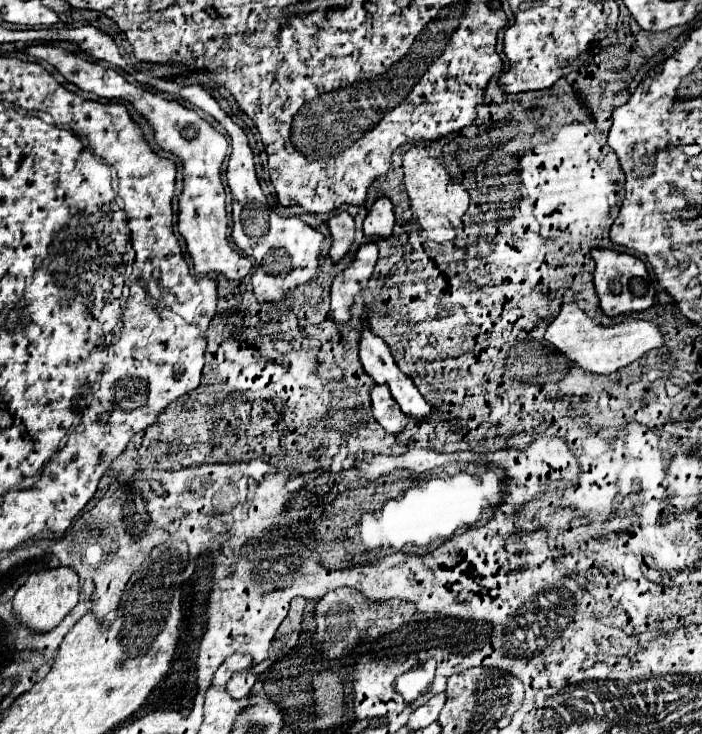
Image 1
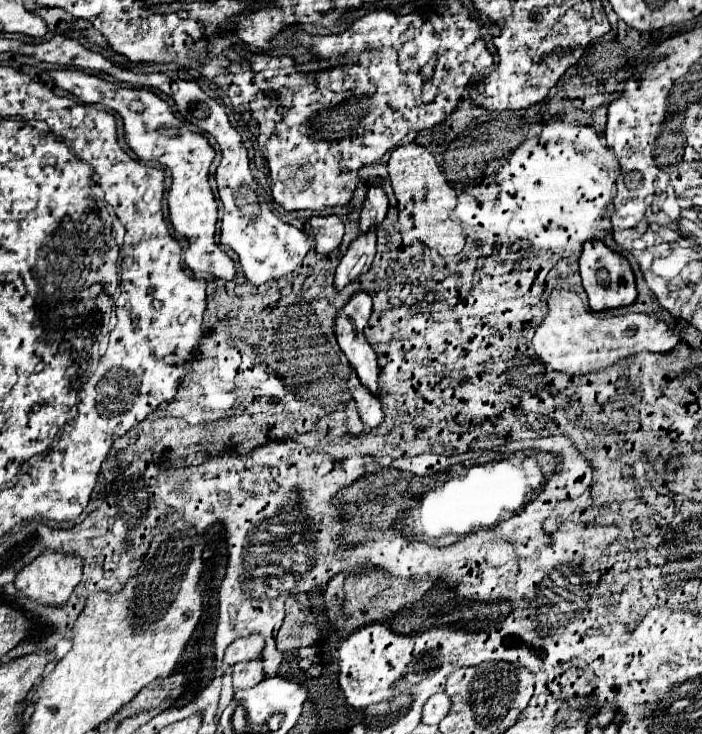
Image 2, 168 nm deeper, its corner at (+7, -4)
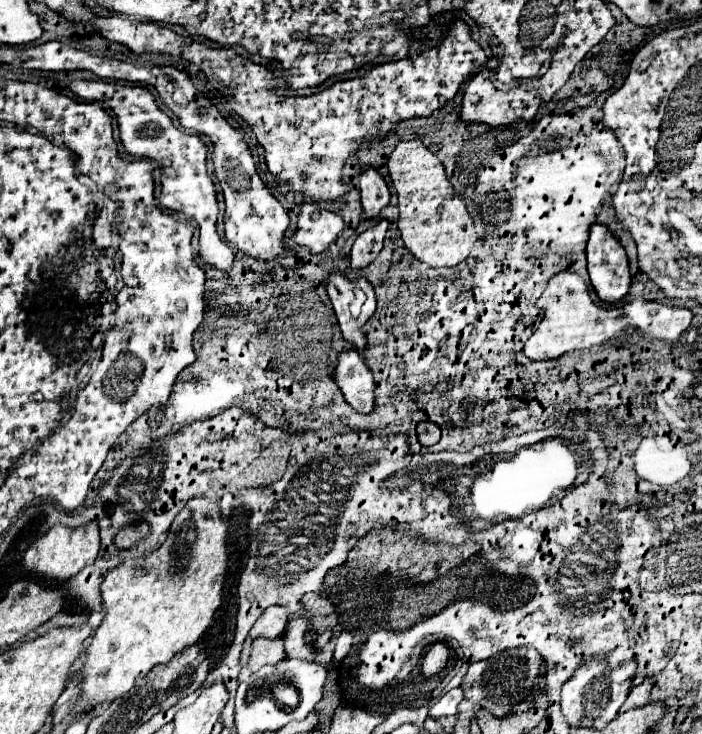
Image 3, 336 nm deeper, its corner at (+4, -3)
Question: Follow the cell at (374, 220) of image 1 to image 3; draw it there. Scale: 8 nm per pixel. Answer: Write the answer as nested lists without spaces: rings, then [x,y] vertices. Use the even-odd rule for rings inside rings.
[[[370,166],[360,172],[358,188],[360,188],[360,198],[362,198],[362,208],[368,218],[374,218],[376,214],[380,214],[382,208],[388,206],[390,192],[384,178],[378,174],[376,168]]]

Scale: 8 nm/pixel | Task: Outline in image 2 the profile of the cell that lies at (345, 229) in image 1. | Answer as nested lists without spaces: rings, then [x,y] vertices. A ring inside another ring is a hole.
[[[337,215],[311,217],[309,219],[313,235],[315,235],[315,251],[319,255],[329,255],[341,245],[343,239],[343,223]]]

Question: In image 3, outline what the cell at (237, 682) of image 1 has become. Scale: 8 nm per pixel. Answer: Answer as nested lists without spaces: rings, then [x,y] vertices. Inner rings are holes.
[[[256,638],[252,642],[252,652],[250,652],[250,662],[248,668],[252,672],[258,672],[266,664],[278,664],[280,660],[286,658],[284,652],[284,638]]]

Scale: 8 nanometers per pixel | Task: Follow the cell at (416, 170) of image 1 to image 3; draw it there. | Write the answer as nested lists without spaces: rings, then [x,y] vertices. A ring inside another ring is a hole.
[[[420,140],[400,142],[388,158],[388,170],[398,192],[398,230],[412,256],[432,268],[452,268],[464,262],[478,240],[478,234],[462,198],[448,182],[438,156],[434,156]]]

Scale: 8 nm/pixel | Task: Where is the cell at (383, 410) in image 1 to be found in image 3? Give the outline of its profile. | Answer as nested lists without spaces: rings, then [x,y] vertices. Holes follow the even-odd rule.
[[[344,350],[338,354],[334,368],[334,382],[342,390],[346,402],[362,412],[370,414],[374,406],[374,380],[364,358],[356,350]]]

